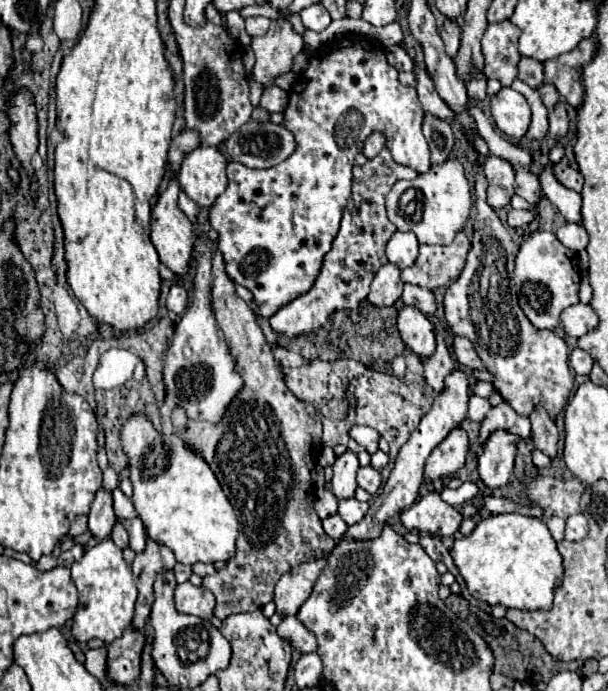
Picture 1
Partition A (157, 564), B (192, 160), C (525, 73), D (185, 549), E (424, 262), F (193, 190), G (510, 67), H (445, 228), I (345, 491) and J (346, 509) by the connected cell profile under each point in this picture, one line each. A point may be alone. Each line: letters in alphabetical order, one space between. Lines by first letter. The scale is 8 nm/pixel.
A
B F
C
D
E
G
H
I
J

